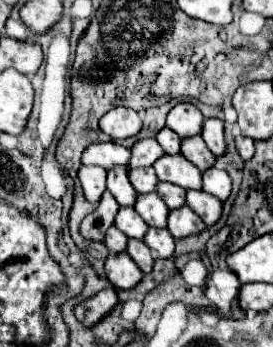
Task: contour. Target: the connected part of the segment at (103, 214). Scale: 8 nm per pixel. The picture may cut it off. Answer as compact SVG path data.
M109 191L103 193L103 201L99 201L99 205L95 207L95 213L89 213L83 223L81 223L81 235L87 239L95 239L95 241L103 241L105 231L113 225L113 217L119 209L119 203L115 201L115 197L111 197Z

